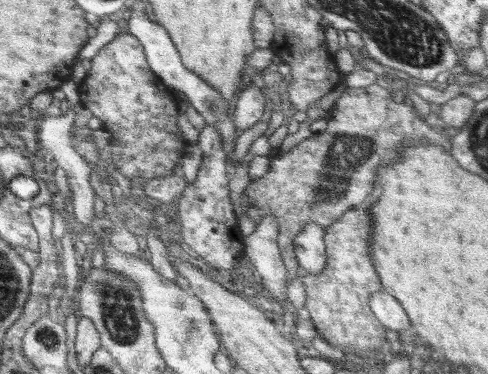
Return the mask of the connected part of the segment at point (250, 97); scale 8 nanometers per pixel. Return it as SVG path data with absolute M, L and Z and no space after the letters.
M254 81L241 89L238 94L238 100L234 102L232 108L232 121L234 126L242 132L261 119L265 109L265 98L260 88L254 85Z

